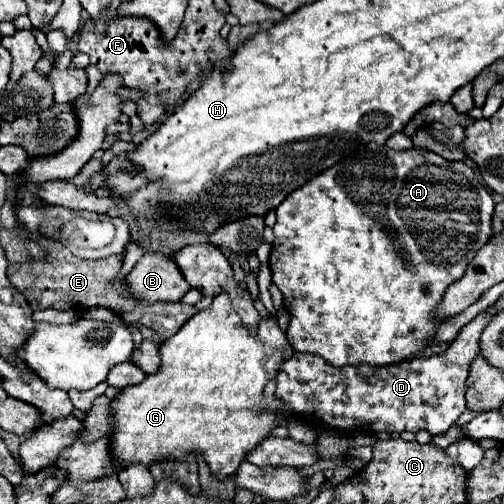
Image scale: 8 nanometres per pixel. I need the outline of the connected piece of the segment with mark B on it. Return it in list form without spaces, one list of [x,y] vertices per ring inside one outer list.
[[[146,252],[124,278],[124,296],[140,302],[178,302],[188,292],[188,282],[172,266],[170,254]]]

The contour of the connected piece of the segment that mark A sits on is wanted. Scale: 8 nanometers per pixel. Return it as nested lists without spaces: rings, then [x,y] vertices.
[[[370,142],[366,148],[358,150],[356,154],[348,156],[346,160],[338,162],[336,166],[324,170],[324,174],[312,178],[312,182],[306,182],[300,190],[294,190],[278,208],[276,208],[276,224],[274,224],[274,242],[272,242],[272,254],[270,254],[270,268],[272,268],[272,282],[278,286],[278,290],[284,296],[284,306],[290,312],[290,328],[286,332],[288,342],[296,352],[308,352],[322,356],[328,364],[342,368],[342,366],[358,366],[358,364],[370,364],[370,366],[388,366],[406,360],[410,354],[422,350],[430,344],[430,336],[436,332],[436,328],[444,322],[440,318],[430,318],[436,310],[436,304],[442,300],[446,288],[456,282],[466,266],[472,262],[476,252],[490,240],[492,236],[492,214],[494,214],[494,202],[486,186],[480,182],[476,172],[464,164],[464,162],[448,162],[440,158],[438,154],[428,150],[408,150],[408,152],[396,152],[388,146],[380,146],[376,142]]]

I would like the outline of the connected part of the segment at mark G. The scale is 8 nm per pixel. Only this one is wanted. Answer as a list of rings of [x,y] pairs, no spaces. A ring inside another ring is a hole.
[[[226,294],[213,298],[210,308],[192,316],[180,332],[160,344],[160,368],[158,372],[146,376],[140,384],[120,390],[112,400],[112,424],[114,430],[108,436],[112,440],[112,460],[118,468],[128,468],[132,464],[144,464],[150,468],[154,462],[164,460],[184,460],[190,454],[200,454],[210,466],[210,474],[216,478],[232,476],[244,456],[262,442],[268,432],[278,426],[286,416],[260,412],[264,408],[262,390],[268,380],[280,370],[284,362],[282,352],[264,344],[258,336],[250,336]]]

